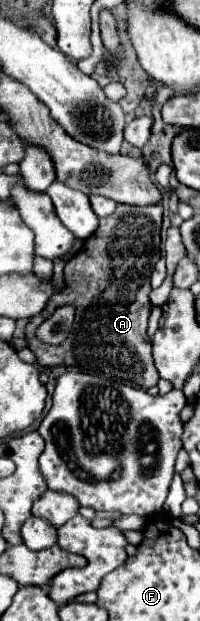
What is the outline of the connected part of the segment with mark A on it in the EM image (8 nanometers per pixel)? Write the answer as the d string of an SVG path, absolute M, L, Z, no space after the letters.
M117 205L115 213L99 219L97 231L65 265L67 289L57 297L51 297L45 307L47 315L51 315L55 307L67 303L77 309L71 335L59 347L45 345L35 339L35 335L27 337L29 349L45 369L67 365L143 389L157 385L159 375L153 365L151 347L143 337L151 311L149 277L155 263L161 259L161 219L161 205Z

